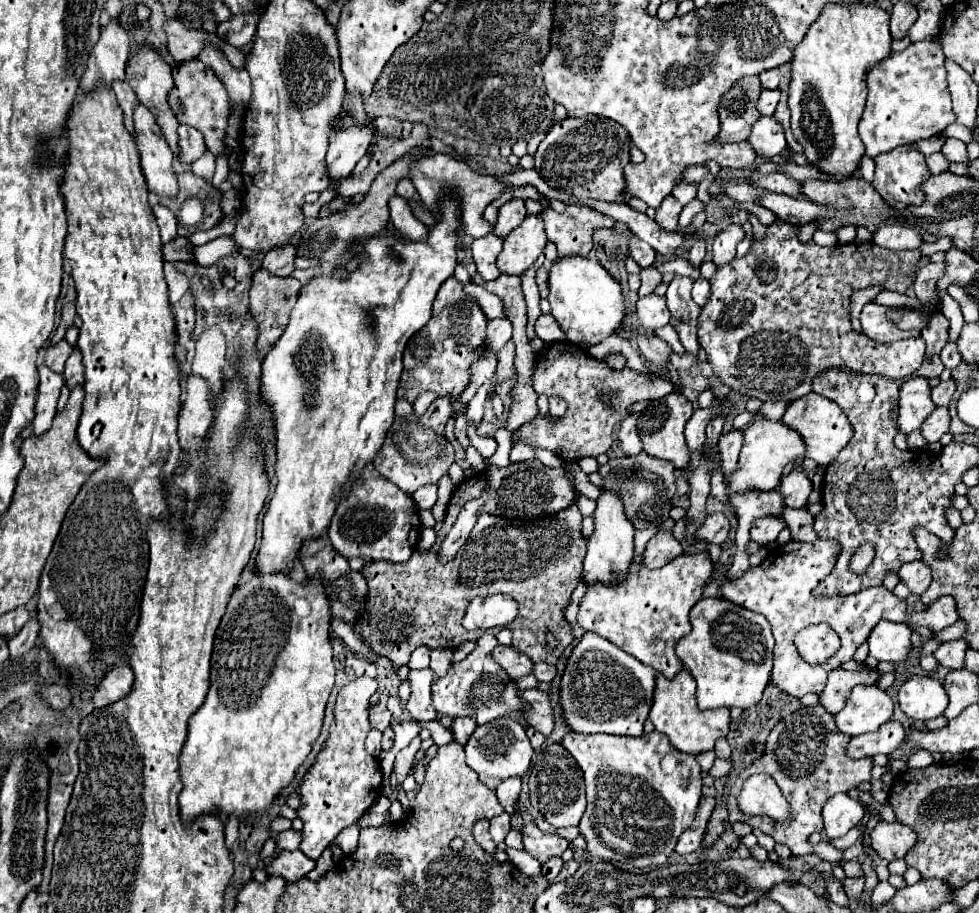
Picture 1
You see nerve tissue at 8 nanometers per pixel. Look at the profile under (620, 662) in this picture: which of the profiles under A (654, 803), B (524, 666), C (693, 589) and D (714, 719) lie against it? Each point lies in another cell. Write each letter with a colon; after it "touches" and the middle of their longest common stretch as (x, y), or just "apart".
A: touches (607, 733)
B: apart
C: touches (623, 650)
D: touches (652, 696)

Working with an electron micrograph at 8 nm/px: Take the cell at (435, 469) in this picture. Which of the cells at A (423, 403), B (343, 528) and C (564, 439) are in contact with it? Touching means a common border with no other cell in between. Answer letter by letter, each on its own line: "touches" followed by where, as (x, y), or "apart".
A: touches (428, 407)
B: touches (390, 480)
C: apart

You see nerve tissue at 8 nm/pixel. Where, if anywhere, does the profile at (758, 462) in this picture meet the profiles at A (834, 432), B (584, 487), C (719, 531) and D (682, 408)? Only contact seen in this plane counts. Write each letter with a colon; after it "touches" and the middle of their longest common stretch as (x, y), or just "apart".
A: touches (798, 433)
B: apart
C: apart
D: apart

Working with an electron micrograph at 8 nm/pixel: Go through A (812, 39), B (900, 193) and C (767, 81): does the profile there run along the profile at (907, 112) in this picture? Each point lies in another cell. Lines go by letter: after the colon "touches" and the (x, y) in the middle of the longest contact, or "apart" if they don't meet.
A: touches (865, 103)
B: touches (892, 149)
C: apart

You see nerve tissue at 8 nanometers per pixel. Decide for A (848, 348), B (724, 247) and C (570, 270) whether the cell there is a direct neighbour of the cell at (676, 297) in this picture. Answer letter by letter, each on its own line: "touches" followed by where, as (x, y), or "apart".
A: touches (697, 330)
B: apart
C: apart

